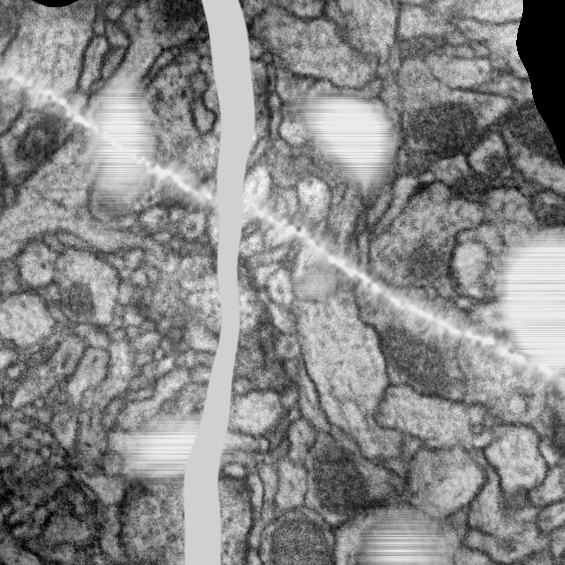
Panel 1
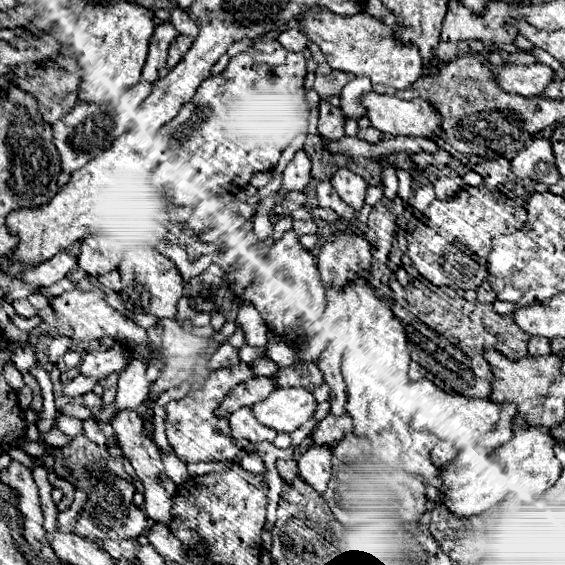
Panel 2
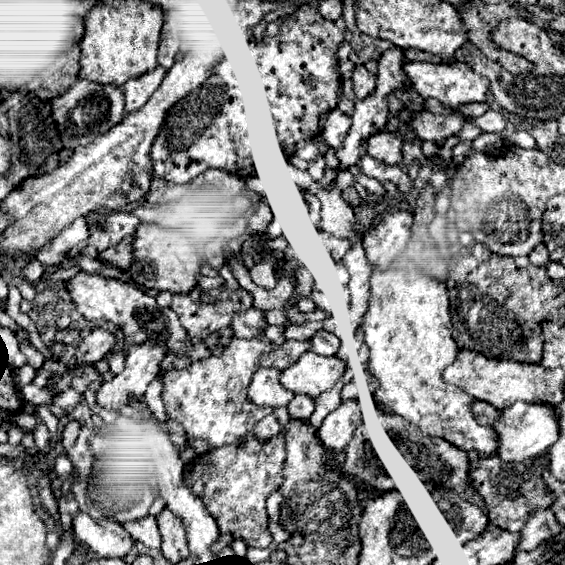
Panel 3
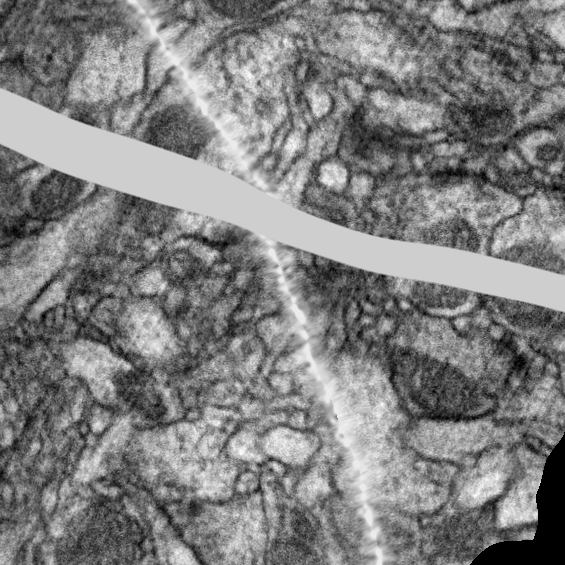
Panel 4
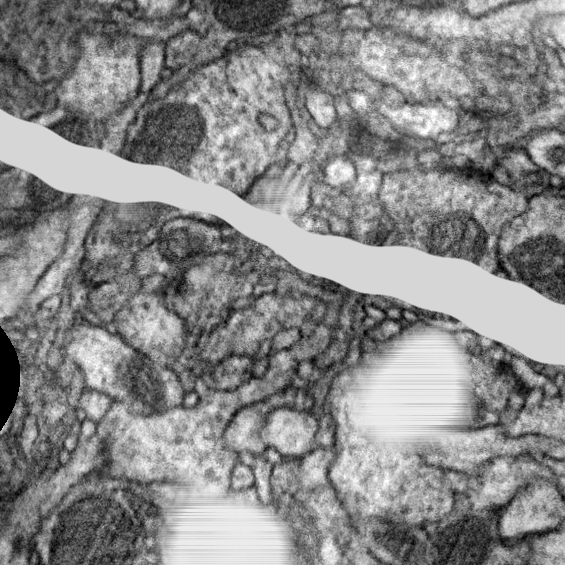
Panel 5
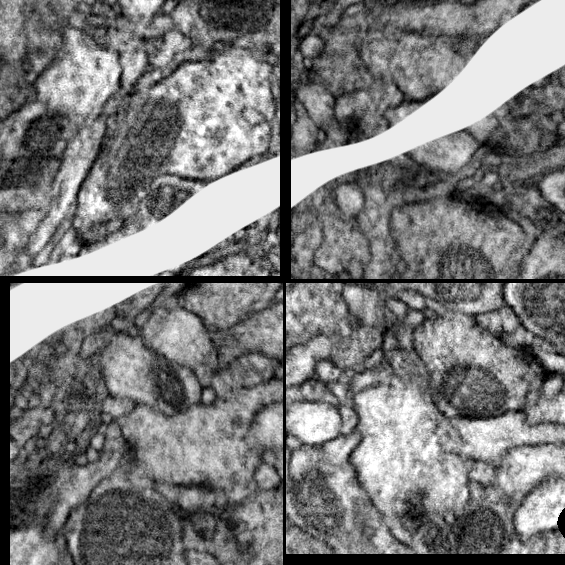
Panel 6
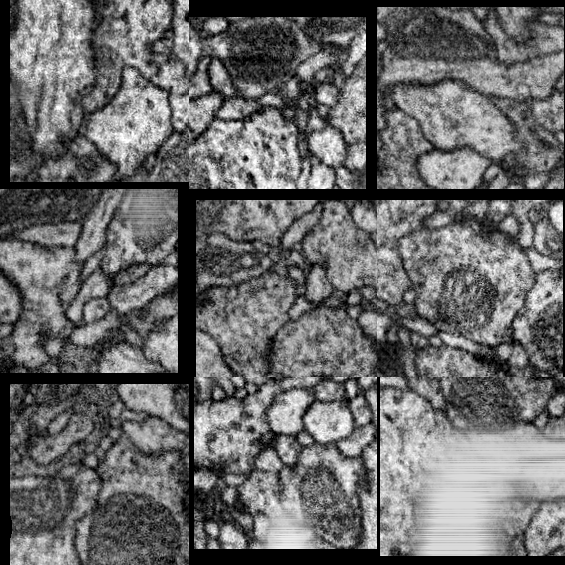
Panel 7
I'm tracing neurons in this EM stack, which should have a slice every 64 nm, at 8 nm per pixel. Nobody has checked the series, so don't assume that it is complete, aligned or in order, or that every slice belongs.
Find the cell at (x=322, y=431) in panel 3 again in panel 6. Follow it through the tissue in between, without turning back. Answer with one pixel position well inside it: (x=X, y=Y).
(x=338, y=452)

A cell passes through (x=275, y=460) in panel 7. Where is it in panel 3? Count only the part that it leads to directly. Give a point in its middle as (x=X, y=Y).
(x=267, y=428)

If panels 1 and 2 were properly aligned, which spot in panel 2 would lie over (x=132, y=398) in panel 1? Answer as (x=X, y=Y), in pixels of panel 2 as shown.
(x=186, y=391)

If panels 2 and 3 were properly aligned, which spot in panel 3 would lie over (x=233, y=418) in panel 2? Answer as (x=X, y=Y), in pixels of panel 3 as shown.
(x=247, y=387)

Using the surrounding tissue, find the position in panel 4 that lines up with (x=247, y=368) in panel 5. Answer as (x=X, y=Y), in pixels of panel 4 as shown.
(x=248, y=389)

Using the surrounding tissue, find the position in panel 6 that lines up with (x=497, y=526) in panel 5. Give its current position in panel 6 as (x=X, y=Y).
(x=512, y=519)

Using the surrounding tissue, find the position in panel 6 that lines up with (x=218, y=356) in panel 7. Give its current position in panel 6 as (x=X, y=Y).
(x=202, y=331)

